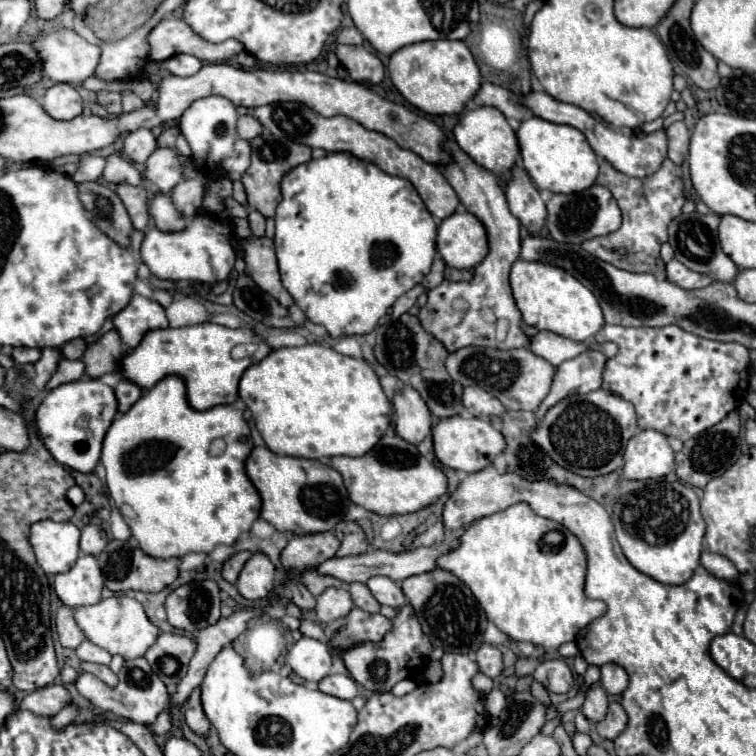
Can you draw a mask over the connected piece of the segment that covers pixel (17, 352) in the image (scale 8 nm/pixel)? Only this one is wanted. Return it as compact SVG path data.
M12 349L12 359L14 363L36 363L40 359L40 351L38 349Z

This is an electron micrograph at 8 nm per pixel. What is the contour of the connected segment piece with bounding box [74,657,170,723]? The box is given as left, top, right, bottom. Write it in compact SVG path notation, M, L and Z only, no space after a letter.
M144 657L130 661L130 675L134 675L134 687L130 687L130 683L118 683L116 687L110 688L87 672L81 673L74 685L82 697L86 697L104 711L112 711L116 715L128 717L134 723L154 723L154 719L164 711L164 707L168 705L168 699L170 699L166 685L158 679L158 675L154 675L152 667L146 663Z

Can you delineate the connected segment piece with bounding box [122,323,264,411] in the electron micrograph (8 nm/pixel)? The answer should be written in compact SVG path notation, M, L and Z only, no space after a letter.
M200 323L180 329L154 329L142 337L138 347L134 347L122 357L122 375L140 389L152 389L166 375L176 375L182 377L186 385L190 407L204 411L214 405L230 405L238 399L238 381L242 373L256 363L256 359L252 357L238 361L230 357L232 347L238 343L264 341L248 329L228 329L216 323Z

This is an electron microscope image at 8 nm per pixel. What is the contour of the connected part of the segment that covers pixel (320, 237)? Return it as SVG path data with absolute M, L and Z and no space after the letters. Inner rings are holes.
M338 151L338 153L328 153L322 159L310 159L310 163L302 163L302 165L290 169L282 177L282 201L276 209L274 245L276 245L276 257L278 257L282 285L286 287L286 291L292 295L294 303L306 313L306 317L312 323L324 325L326 331L332 337L364 335L364 333L368 333L376 327L378 319L386 313L388 307L392 307L392 303L400 295L404 295L414 285L418 285L422 281L422 277L430 271L430 265L432 265L432 259L434 259L434 253L436 253L436 225L432 221L432 215L426 211L426 205L422 203L420 195L416 193L416 189L412 187L412 183L408 179L388 175L378 165L374 165L370 161L358 159L358 157L354 157L352 153L346 153L346 151Z

